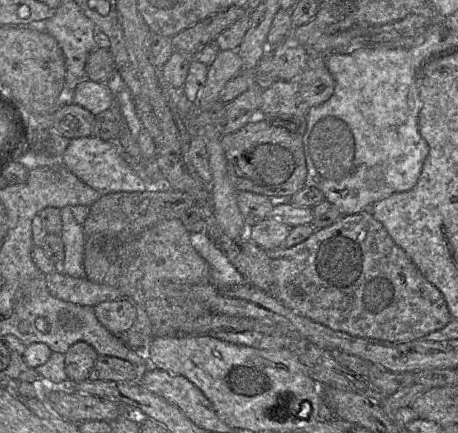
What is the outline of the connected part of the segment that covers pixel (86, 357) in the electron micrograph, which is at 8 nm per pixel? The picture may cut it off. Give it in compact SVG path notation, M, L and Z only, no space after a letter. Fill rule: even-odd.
M77 342L64 354L65 371L70 383L88 379L99 355L92 346Z

